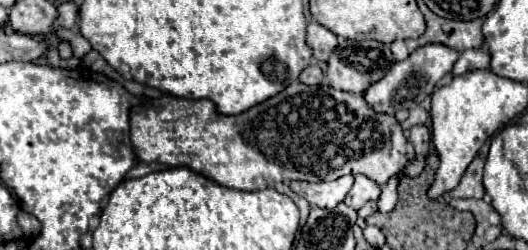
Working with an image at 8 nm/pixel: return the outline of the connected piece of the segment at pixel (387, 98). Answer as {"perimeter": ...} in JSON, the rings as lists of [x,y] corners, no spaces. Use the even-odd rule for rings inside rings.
{"perimeter":[[[431,44],[431,46],[421,46],[417,48],[407,60],[403,62],[395,62],[393,68],[375,84],[371,84],[365,92],[363,98],[365,102],[375,110],[375,112],[385,112],[385,114],[395,114],[397,110],[411,110],[415,106],[419,106],[435,88],[435,84],[451,72],[453,62],[457,60],[457,52],[455,50],[447,50],[447,46],[439,46],[439,44]]]}

